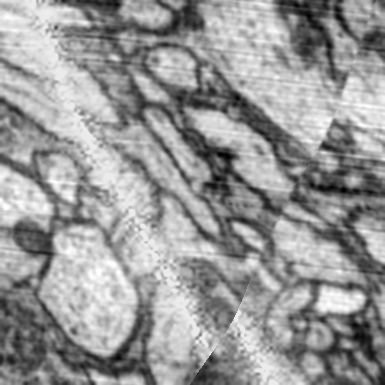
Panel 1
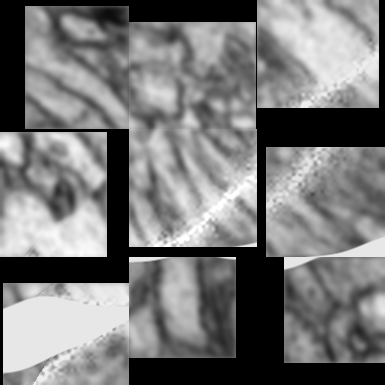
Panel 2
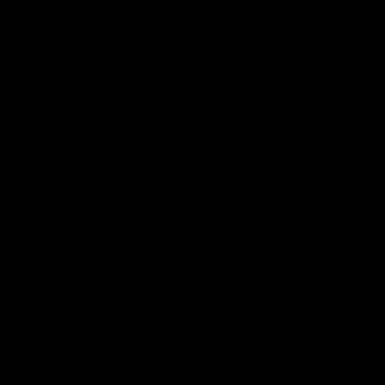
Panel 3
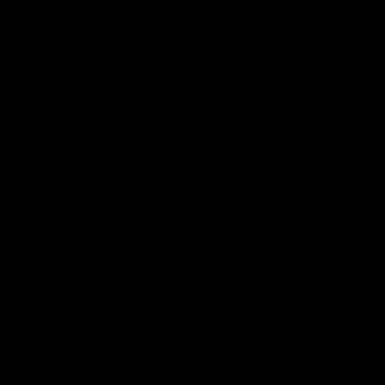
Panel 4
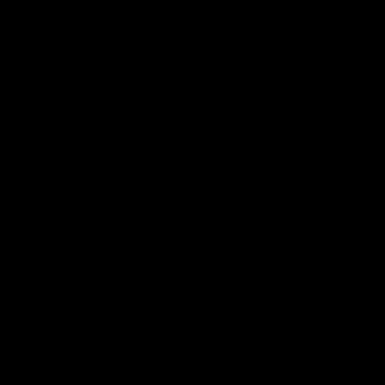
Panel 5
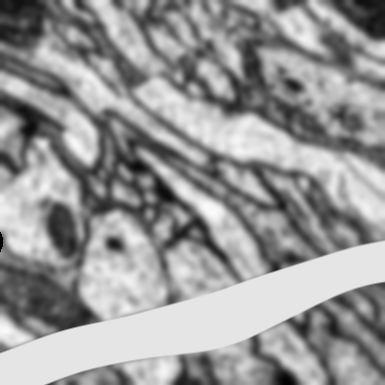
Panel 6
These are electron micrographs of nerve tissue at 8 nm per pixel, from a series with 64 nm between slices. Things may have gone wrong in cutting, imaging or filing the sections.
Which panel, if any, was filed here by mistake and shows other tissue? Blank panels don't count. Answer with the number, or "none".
none

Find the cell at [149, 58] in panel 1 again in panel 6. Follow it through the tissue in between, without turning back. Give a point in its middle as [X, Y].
[209, 72]

